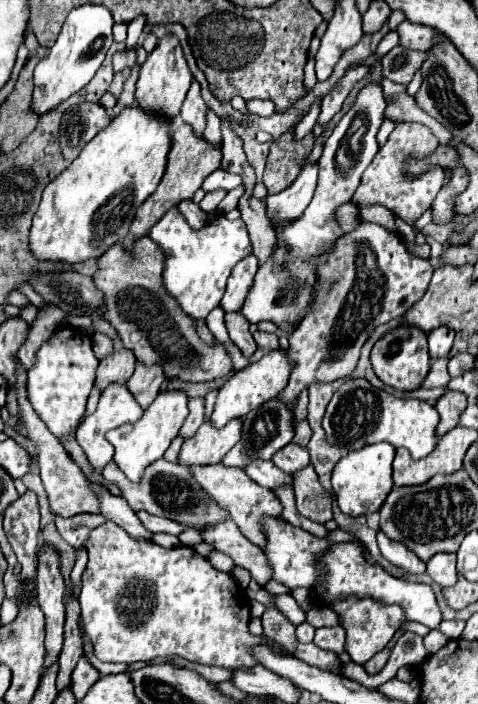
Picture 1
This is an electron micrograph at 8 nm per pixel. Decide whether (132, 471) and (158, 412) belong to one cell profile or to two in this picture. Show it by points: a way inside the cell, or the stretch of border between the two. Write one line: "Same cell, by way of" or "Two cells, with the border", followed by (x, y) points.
Same cell, by way of (142, 442)

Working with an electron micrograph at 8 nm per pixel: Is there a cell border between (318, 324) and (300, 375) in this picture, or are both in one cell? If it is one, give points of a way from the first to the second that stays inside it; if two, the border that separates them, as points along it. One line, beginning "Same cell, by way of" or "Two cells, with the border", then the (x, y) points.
Same cell, by way of (324, 351)

